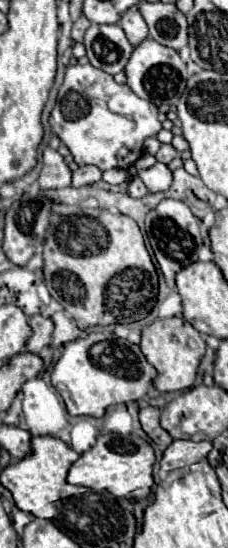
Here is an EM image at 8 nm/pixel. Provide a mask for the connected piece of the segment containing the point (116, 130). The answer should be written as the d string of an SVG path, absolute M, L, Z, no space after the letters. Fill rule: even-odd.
M91 64L67 66L49 124L79 166L93 164L99 170L127 170L143 154L145 138L161 130L153 102L141 100L127 84L117 84L111 74Z

